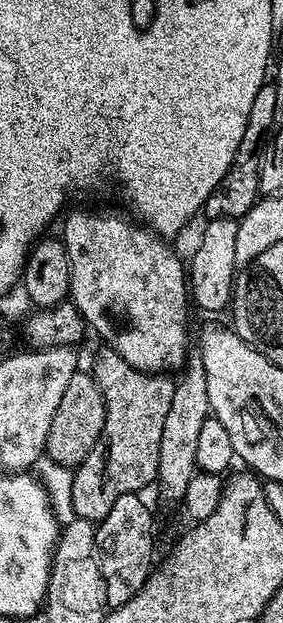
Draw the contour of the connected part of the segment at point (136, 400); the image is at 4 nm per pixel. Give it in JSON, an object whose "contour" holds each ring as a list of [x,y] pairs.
{"contour":[[[105,345],[102,348],[93,359],[91,374],[105,398],[103,433],[95,441],[91,453],[87,453],[85,460],[73,471],[71,487],[76,518],[86,519],[94,525],[100,523],[103,517],[107,517],[107,512],[111,509],[111,505],[115,505],[117,498],[144,492],[144,487],[156,480],[159,440],[163,438],[163,421],[167,417],[171,397],[175,397],[175,382],[168,374],[140,371],[127,365],[127,361],[123,361],[123,357],[119,357],[119,353],[115,353],[112,347]]]}

